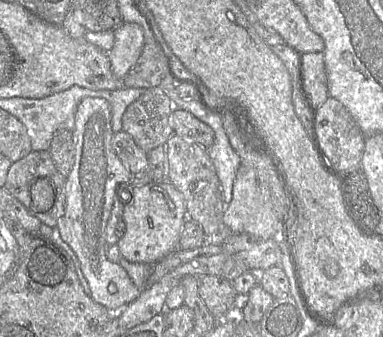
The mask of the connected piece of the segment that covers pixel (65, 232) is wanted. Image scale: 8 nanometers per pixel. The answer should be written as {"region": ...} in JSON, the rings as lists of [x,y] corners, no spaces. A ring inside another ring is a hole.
{"region":[[[86,97],[79,103],[72,133],[75,144],[75,161],[70,174],[66,178],[65,210],[64,215],[58,219],[57,226],[63,240],[69,244],[78,258],[80,269],[91,290],[91,298],[115,314],[138,298],[141,293],[141,290],[130,279],[125,269],[119,263],[111,262],[106,255],[109,246],[106,241],[106,225],[113,209],[114,197],[119,185],[130,183],[133,175],[112,148],[111,107],[105,99]]]}

